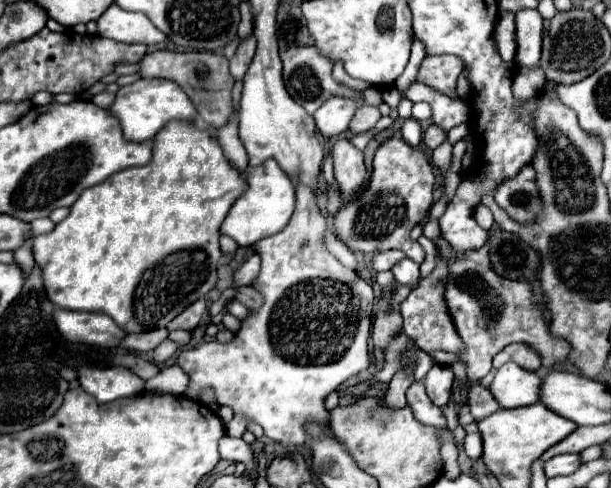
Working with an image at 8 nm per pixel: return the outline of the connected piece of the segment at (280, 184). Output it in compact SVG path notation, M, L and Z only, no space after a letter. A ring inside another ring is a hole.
M264 161L262 165L252 167L246 183L248 189L234 201L220 227L222 233L232 237L240 247L250 247L256 241L282 231L294 213L294 183L276 161Z

